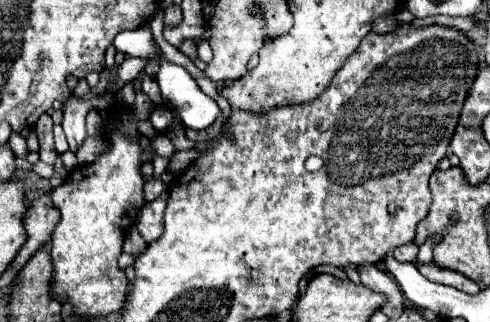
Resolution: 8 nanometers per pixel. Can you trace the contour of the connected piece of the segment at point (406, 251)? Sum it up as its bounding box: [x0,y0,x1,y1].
[394,243,418,263]

